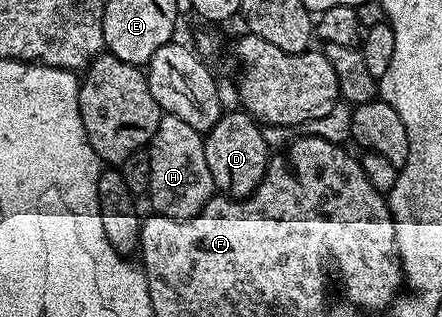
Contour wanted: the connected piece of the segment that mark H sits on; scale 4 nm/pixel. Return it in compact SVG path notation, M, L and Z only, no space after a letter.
M162 113L159 128L148 147L151 160L151 184L147 195L153 201L152 209L169 218L190 218L214 197L215 187L211 180L211 168L207 168L205 140L202 131L179 120L179 116Z

